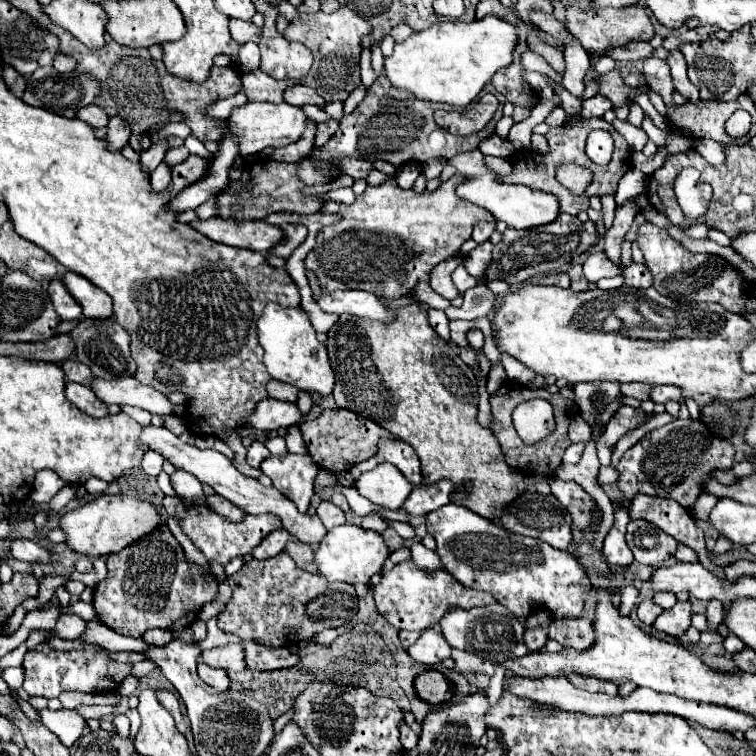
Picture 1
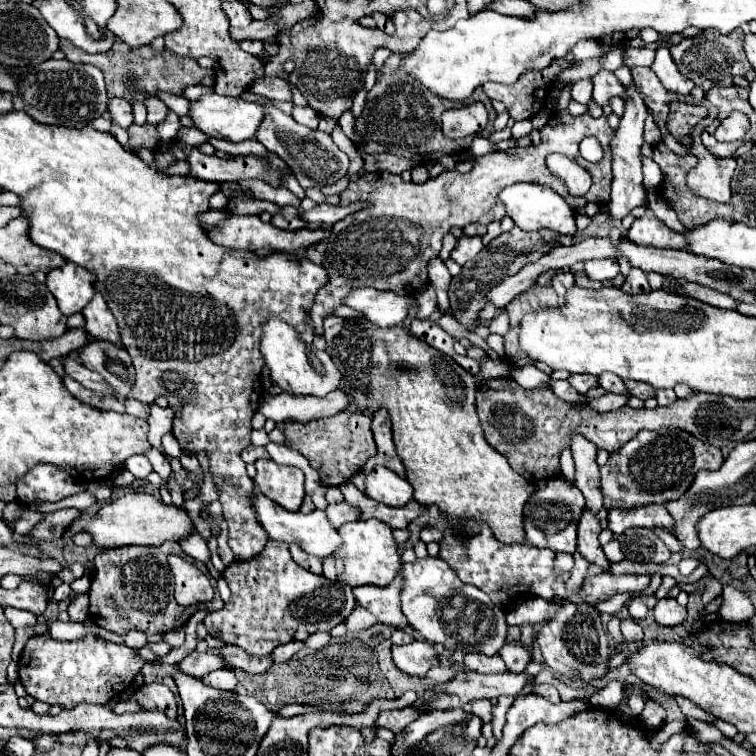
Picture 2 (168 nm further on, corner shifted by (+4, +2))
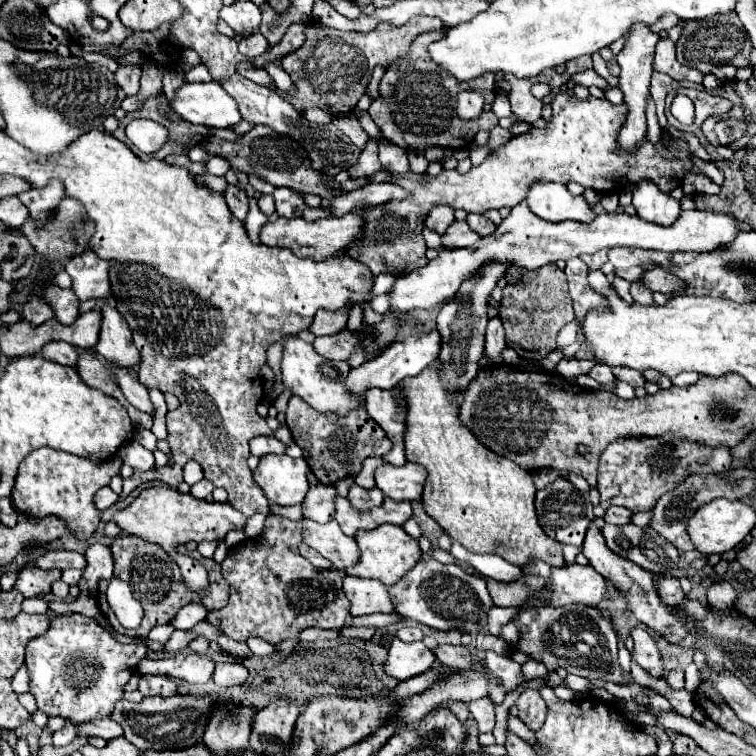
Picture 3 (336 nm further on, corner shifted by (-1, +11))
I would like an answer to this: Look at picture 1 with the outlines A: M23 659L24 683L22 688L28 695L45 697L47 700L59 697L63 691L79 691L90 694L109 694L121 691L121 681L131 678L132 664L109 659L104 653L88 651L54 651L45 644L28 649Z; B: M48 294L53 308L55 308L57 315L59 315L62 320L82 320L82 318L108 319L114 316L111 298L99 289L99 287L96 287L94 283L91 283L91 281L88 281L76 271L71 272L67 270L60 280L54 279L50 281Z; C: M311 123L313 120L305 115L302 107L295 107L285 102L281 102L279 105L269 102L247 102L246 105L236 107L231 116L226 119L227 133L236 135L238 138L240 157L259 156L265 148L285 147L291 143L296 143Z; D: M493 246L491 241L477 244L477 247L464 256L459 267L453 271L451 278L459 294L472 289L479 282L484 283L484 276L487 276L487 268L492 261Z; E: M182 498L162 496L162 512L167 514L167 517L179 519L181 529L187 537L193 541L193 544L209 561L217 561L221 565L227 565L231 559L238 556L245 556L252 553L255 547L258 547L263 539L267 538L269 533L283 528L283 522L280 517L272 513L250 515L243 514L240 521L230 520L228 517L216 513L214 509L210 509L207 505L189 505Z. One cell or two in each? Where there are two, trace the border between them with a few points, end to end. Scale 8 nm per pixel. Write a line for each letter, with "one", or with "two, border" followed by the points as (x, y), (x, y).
A: one
B: two, border (61, 279), (70, 296), (81, 307), (82, 317)
C: one
D: two, border (463, 261), (464, 267), (480, 281)
E: one

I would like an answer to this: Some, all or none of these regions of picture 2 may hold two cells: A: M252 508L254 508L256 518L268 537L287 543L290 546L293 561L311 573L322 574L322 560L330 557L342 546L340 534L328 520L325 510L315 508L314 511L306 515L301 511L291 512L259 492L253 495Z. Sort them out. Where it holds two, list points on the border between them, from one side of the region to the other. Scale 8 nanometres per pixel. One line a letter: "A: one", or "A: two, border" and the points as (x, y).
A: two, border (289, 545), (294, 543), (307, 553), (322, 559)

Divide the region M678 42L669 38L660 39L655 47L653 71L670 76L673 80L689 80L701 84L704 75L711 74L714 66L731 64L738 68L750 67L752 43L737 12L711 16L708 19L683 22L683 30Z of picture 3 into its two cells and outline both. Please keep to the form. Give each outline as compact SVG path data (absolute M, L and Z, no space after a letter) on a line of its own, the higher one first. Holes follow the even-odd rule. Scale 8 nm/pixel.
M736 11L727 15L711 16L708 19L683 22L681 33L680 39L675 42L676 57L680 64L700 71L702 75L711 74L714 66L724 64L731 64L737 69L750 67L752 43L749 43L748 33Z
M669 38L660 39L655 47L655 56L653 61L653 71L661 72L661 74L670 76L673 80L689 80L701 84L704 78L702 72L696 71L685 64L680 64L676 57L675 42Z

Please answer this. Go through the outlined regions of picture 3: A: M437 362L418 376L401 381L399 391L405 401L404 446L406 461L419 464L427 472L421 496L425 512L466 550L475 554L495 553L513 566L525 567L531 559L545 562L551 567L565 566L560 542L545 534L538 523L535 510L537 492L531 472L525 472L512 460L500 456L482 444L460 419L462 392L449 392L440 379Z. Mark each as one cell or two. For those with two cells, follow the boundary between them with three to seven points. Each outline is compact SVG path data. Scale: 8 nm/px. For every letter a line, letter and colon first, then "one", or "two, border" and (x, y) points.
A: one

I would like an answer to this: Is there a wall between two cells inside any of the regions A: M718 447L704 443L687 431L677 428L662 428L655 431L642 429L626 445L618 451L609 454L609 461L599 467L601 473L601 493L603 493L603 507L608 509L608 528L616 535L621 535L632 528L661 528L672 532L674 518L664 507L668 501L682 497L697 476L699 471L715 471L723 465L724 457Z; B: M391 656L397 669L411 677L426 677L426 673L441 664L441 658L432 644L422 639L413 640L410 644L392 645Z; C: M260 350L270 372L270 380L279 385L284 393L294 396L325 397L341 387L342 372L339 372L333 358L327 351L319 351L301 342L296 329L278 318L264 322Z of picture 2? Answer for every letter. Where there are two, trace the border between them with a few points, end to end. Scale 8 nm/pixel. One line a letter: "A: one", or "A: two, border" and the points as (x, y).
A: two, border (663, 504), (652, 503), (636, 505), (634, 507), (613, 507), (609, 510)
B: one
C: one

